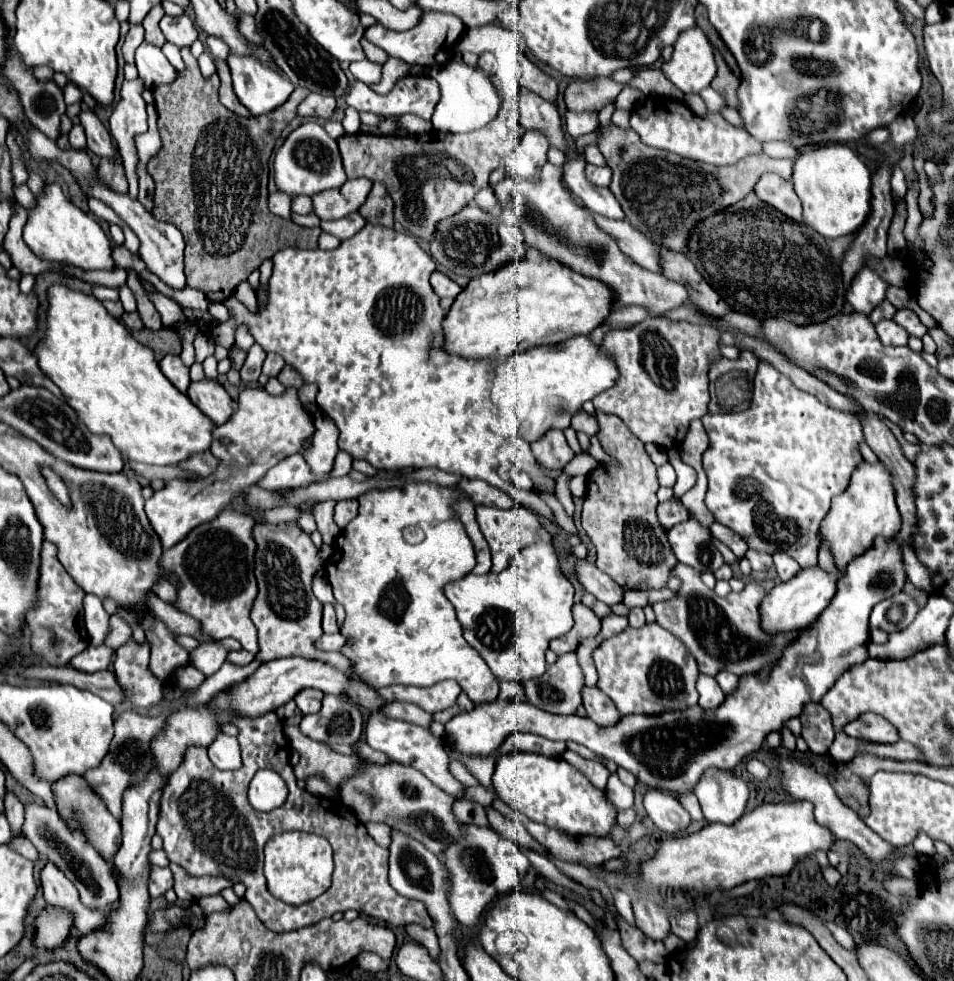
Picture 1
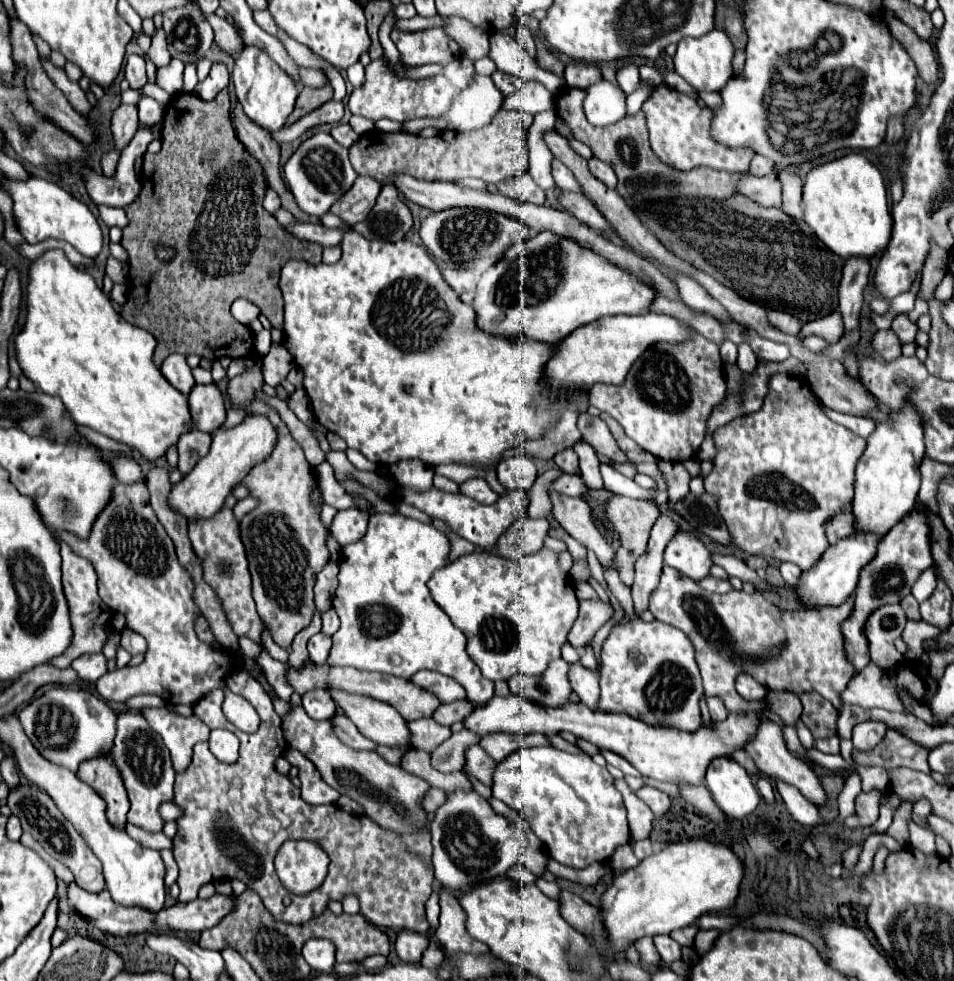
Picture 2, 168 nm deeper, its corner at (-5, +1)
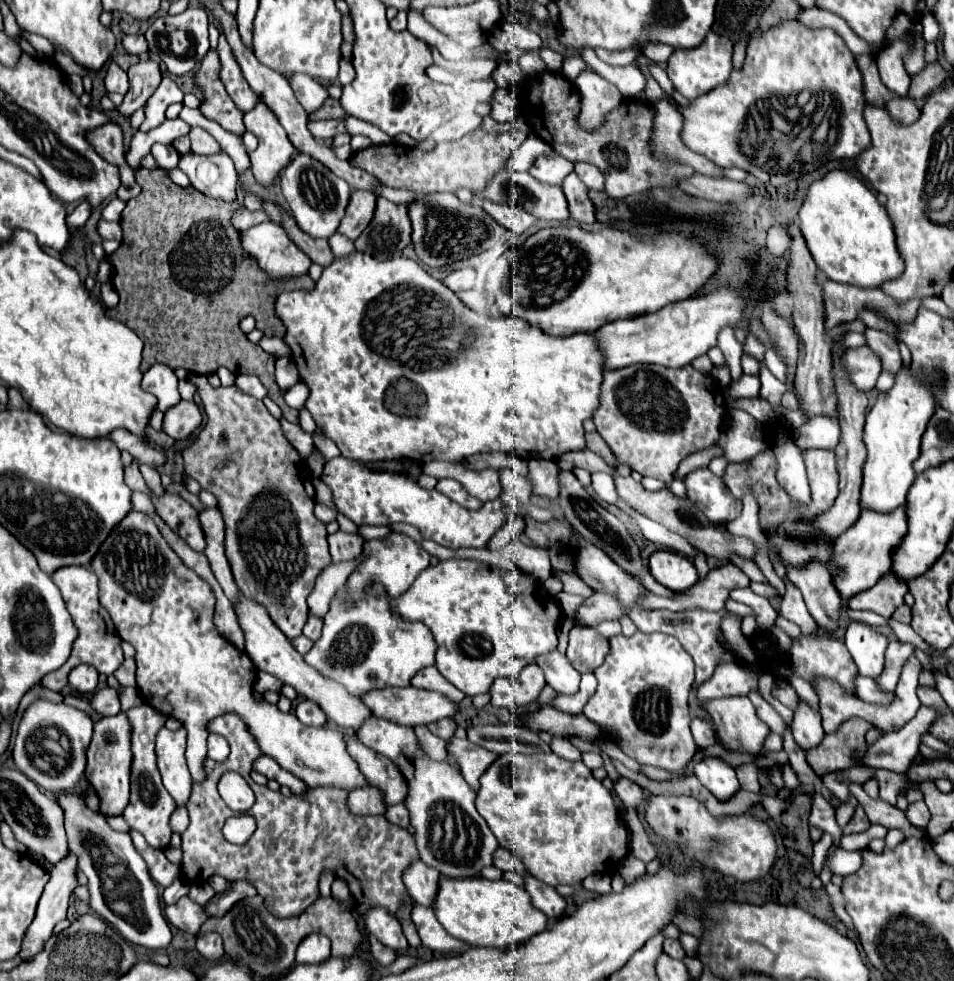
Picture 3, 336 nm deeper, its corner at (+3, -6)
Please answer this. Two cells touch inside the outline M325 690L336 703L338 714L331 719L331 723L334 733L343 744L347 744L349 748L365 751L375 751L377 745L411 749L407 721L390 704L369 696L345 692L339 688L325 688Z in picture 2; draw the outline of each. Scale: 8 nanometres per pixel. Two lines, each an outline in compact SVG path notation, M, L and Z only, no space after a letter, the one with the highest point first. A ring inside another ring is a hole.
M325 688L325 690L329 692L331 700L336 703L338 712L343 716L347 716L366 739L373 740L375 744L381 746L411 749L407 721L390 704L374 700L369 696L345 692L345 690L339 688Z
M338 712L338 714L331 719L331 723L333 724L336 736L338 736L343 744L347 744L349 748L365 751L376 750L377 744L375 744L373 740L366 739L347 716L343 716Z

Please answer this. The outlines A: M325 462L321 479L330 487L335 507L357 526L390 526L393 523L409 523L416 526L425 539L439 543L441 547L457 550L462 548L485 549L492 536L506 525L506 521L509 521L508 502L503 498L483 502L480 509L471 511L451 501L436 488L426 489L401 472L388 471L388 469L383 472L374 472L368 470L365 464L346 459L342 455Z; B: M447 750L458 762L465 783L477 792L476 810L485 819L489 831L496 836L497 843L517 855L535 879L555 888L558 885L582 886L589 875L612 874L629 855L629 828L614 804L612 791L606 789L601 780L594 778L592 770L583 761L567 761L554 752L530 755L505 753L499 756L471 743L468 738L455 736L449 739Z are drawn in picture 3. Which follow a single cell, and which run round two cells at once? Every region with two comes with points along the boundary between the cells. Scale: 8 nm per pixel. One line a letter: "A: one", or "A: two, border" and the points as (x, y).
A: one
B: two, border (498, 755), (479, 777), (477, 793)

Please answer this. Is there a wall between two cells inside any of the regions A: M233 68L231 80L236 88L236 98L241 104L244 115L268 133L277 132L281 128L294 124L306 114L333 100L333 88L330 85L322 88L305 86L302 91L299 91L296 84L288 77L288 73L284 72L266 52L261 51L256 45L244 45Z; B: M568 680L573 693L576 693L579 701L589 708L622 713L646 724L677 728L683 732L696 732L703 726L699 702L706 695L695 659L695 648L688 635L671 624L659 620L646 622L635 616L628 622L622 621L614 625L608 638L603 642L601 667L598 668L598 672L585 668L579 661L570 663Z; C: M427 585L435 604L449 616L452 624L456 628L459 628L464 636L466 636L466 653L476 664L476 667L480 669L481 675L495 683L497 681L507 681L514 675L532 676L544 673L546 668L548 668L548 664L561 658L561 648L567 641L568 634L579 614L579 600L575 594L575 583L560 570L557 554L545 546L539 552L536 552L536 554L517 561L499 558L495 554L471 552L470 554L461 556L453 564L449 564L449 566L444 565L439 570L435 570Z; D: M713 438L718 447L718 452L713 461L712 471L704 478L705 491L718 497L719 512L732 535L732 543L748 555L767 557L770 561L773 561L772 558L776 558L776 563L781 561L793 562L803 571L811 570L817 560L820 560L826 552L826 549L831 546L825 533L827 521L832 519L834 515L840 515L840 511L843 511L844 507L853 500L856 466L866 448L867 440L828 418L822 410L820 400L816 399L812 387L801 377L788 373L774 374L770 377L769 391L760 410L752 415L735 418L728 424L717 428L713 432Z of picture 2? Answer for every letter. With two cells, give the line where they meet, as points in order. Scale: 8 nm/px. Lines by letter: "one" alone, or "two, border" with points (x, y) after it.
A: two, border (299, 91), (294, 107), (286, 120), (286, 125)
B: two, border (598, 672), (599, 698), (597, 708)
C: one
D: one

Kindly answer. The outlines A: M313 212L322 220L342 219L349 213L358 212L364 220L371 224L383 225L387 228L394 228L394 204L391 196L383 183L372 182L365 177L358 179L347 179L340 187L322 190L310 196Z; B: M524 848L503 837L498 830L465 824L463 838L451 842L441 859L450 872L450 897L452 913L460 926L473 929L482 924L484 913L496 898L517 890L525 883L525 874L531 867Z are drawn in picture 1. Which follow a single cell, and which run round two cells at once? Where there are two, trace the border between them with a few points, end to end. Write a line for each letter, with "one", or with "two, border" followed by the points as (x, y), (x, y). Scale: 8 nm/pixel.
A: two, border (373, 182), (366, 198), (357, 209), (358, 211)
B: one

